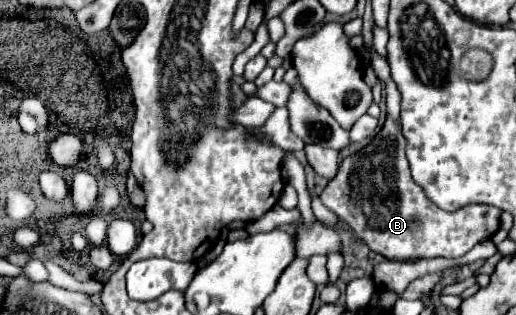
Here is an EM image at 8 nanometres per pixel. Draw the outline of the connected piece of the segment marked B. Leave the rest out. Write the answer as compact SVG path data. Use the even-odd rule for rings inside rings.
M363 43L369 53L371 67L375 75L385 83L387 91L387 121L379 135L361 151L349 155L339 165L337 177L321 193L325 207L337 213L371 251L383 255L385 259L409 261L409 259L429 259L429 257L463 257L475 243L491 239L499 229L499 209L491 205L467 205L457 211L439 209L423 189L413 181L409 163L405 157L405 137L399 123L399 91L389 77L389 63L381 57L373 45Z

